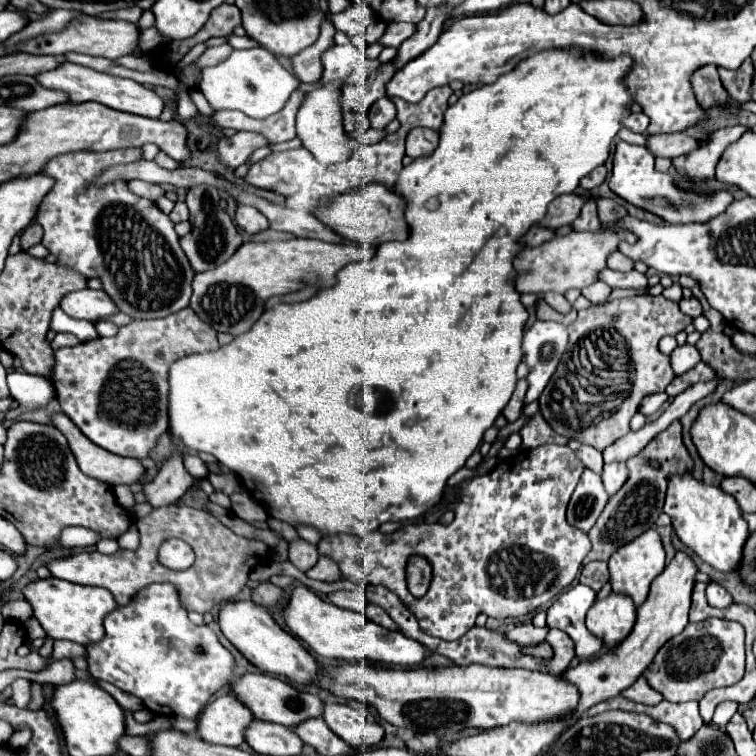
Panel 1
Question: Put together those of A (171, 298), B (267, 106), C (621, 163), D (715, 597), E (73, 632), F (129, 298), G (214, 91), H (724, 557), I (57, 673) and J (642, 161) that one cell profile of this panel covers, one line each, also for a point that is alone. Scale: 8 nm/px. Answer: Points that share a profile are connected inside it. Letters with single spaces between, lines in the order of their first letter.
A F
B G
C J
D
E
H
I

